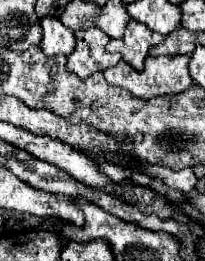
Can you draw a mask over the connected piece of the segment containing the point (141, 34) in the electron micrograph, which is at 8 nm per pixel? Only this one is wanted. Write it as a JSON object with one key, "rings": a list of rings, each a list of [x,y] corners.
{"rings":[[[130,20],[124,36],[118,40],[110,40],[106,50],[108,52],[120,52],[124,62],[128,62],[134,70],[142,70],[142,62],[148,56],[148,50],[152,46],[160,44],[162,38],[164,38],[162,34],[152,32],[148,26],[144,26],[136,20]]]}

